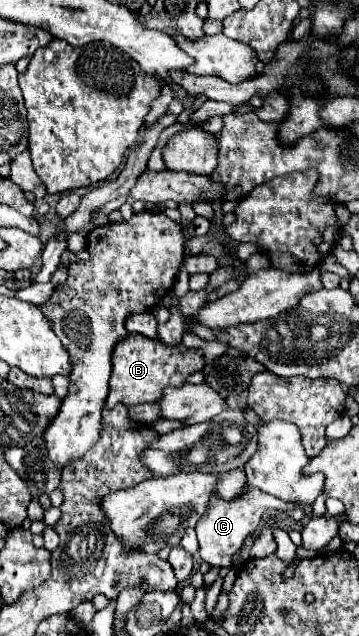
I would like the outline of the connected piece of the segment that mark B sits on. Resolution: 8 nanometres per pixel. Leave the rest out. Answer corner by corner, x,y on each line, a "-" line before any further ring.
130,334
120,344
116,344
112,354
112,378
110,392
106,398
106,408
114,408
118,402
132,404
148,404
158,402
162,398
162,390
168,386
182,386
186,378
204,368
204,356
198,350
188,350
186,346
166,346
162,340
146,340
146,336

